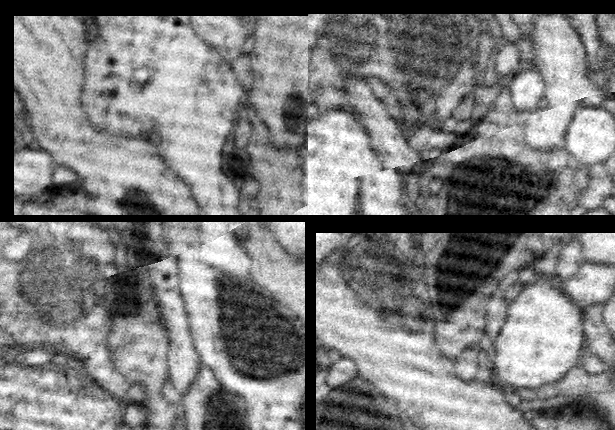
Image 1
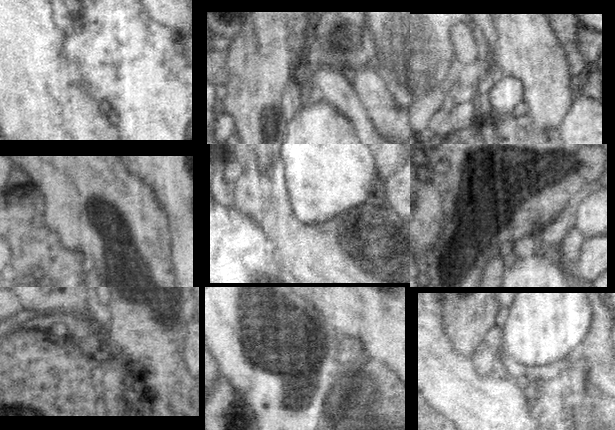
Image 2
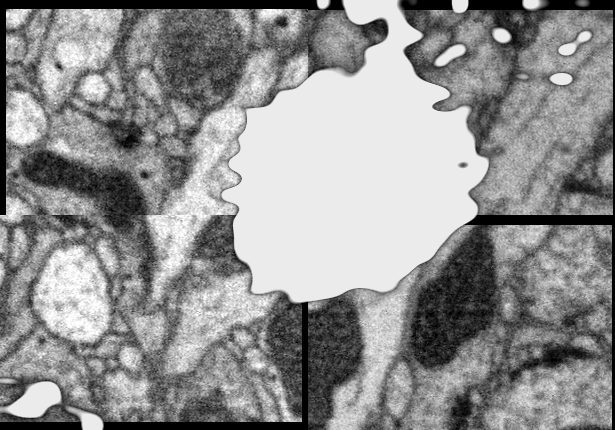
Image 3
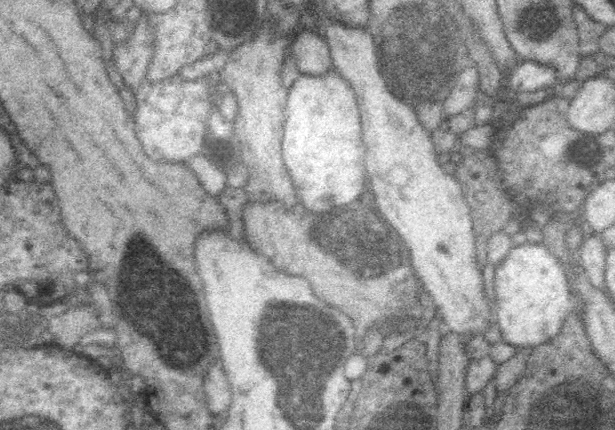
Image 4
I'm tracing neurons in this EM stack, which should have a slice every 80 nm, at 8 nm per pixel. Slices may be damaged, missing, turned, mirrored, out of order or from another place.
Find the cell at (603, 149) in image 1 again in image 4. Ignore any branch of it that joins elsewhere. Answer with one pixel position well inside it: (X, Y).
(594, 109)

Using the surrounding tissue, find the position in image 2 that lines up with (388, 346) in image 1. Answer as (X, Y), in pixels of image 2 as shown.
(388, 324)

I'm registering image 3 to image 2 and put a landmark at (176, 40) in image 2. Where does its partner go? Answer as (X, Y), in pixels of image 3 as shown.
(422, 53)

